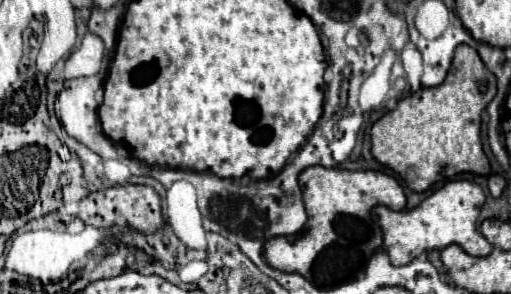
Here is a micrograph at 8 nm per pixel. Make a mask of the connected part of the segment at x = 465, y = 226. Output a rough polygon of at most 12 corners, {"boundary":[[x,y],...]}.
{"boundary":[[446,182],[412,210],[378,206],[394,266],[458,244],[488,256],[476,228],[486,192]]}

